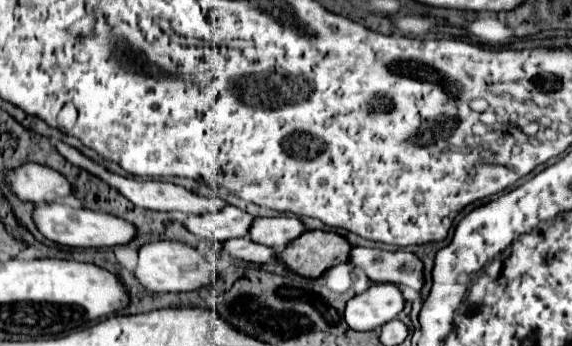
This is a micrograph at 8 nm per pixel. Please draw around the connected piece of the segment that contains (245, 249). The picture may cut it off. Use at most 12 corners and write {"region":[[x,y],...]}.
{"region":[[227,239],[223,249],[241,261],[265,263],[277,251],[259,243]]}

